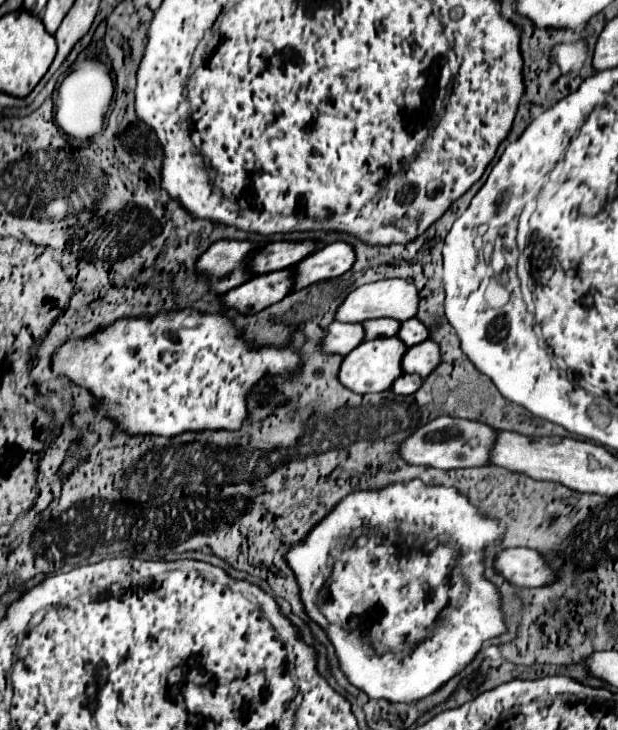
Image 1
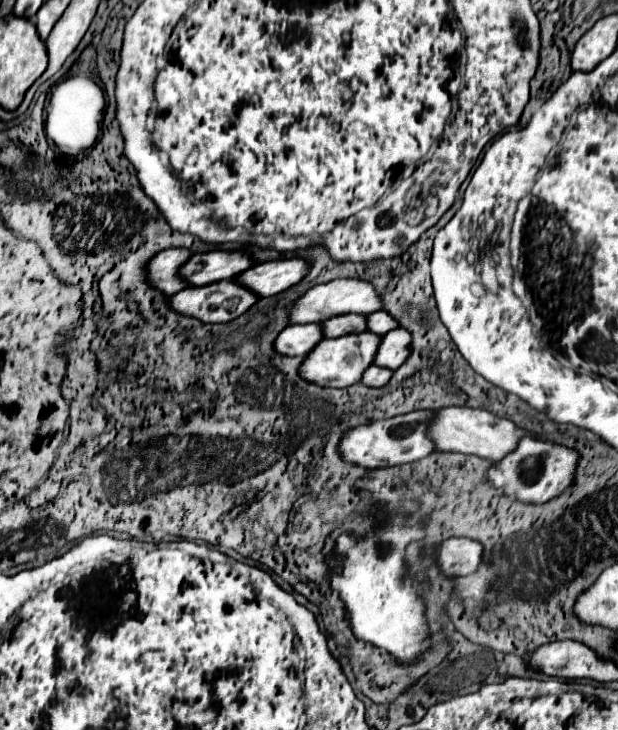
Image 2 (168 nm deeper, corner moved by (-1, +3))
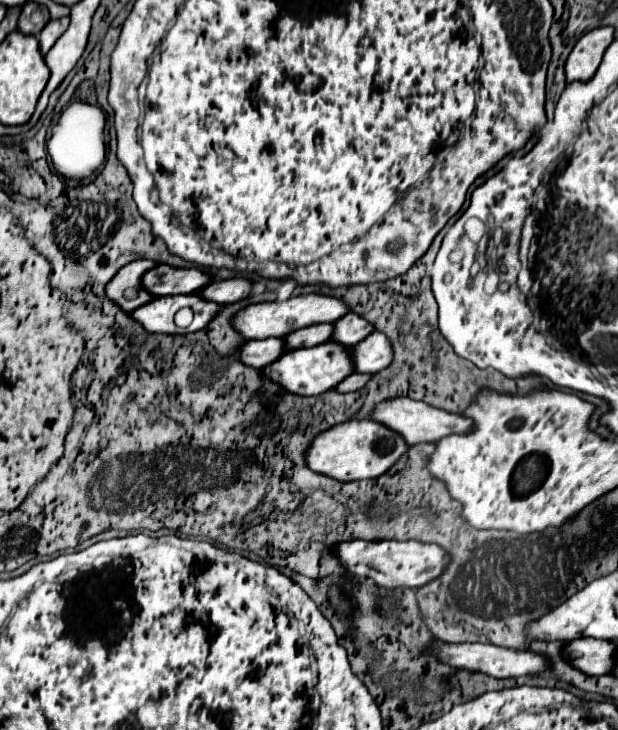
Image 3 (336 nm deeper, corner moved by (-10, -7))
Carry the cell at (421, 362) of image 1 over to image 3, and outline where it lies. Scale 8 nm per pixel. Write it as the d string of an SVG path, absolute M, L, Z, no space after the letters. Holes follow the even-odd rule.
M373 331L371 335L367 335L367 339L351 345L349 351L355 363L355 373L377 373L385 369L393 359L391 343L379 331Z

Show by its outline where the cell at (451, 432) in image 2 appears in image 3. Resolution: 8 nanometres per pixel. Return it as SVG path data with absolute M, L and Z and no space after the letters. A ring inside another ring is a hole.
M393 397L393 399L387 399L383 403L377 403L375 409L369 413L369 419L387 425L395 433L399 433L405 439L405 443L409 443L409 445L435 443L445 435L465 433L471 427L471 421L457 415L457 413L435 409L435 407L431 407L431 405L423 403L423 401L415 401L415 399L409 399L409 397Z

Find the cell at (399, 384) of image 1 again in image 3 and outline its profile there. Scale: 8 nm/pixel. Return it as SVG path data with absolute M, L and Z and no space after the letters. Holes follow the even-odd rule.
M351 373L347 375L347 379L343 383L339 383L339 387L335 387L335 391L339 393L349 393L349 391L355 391L355 389L361 389L367 381L369 381L371 375L363 375L363 373Z

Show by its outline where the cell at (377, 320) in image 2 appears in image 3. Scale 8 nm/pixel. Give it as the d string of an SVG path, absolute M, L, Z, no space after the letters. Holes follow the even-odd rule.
M347 313L343 319L337 319L333 323L333 335L331 341L341 343L343 347L351 347L351 343L359 343L373 331L371 323L361 319L357 313Z

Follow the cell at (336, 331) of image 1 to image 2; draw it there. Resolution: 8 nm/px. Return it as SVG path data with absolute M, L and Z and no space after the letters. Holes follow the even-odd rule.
M306 323L306 325L290 325L284 329L276 339L276 351L282 355L306 355L318 341L324 341L322 337L322 325L320 323Z

